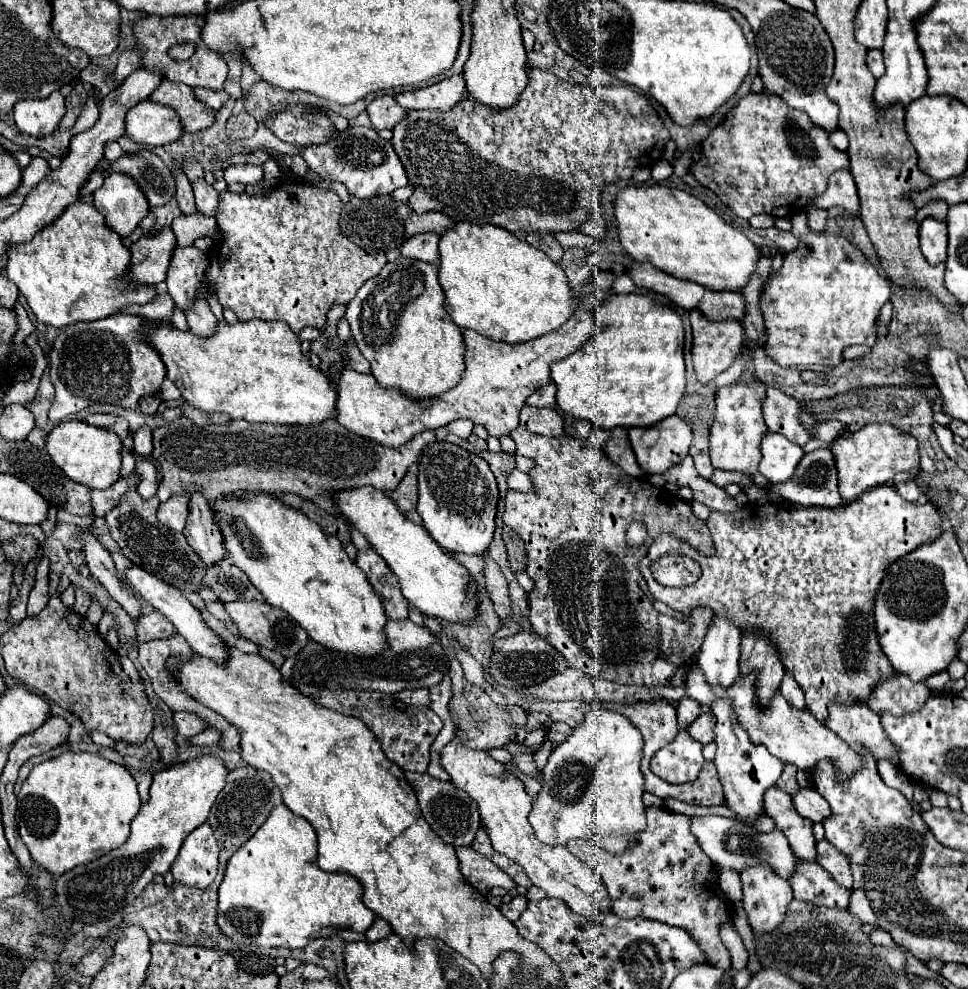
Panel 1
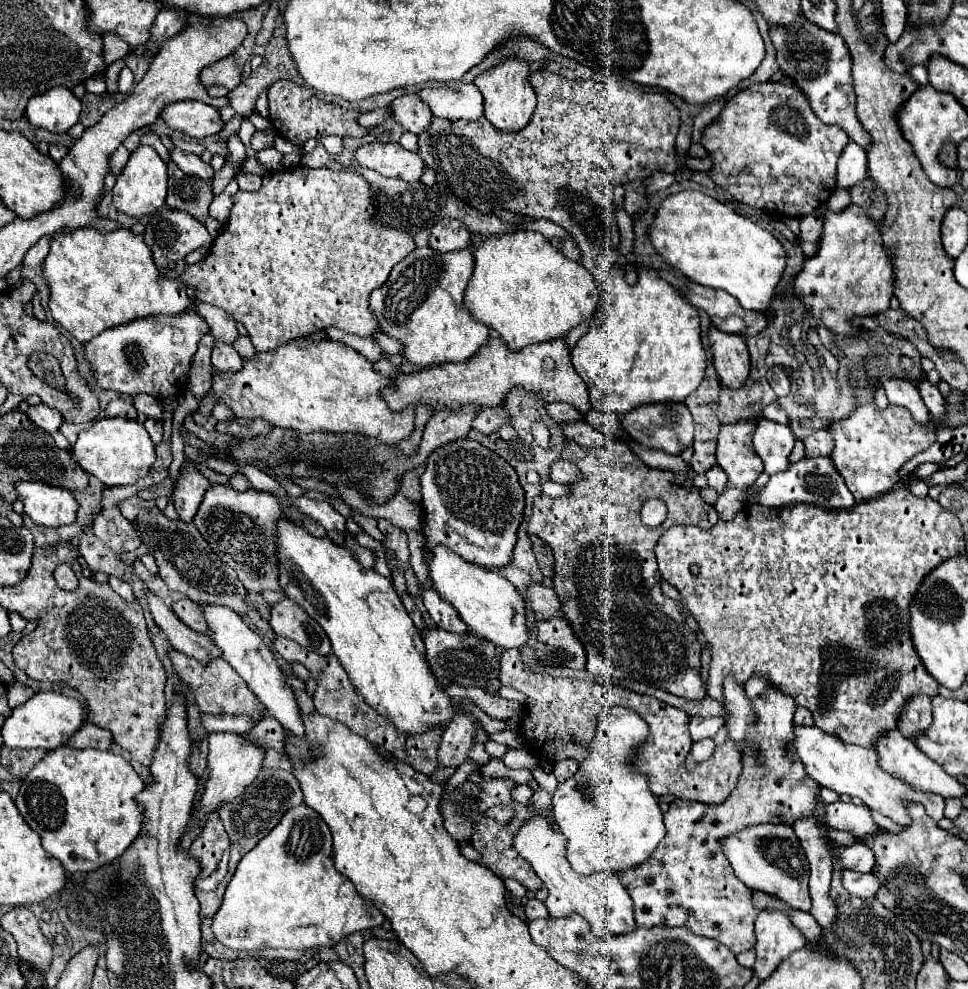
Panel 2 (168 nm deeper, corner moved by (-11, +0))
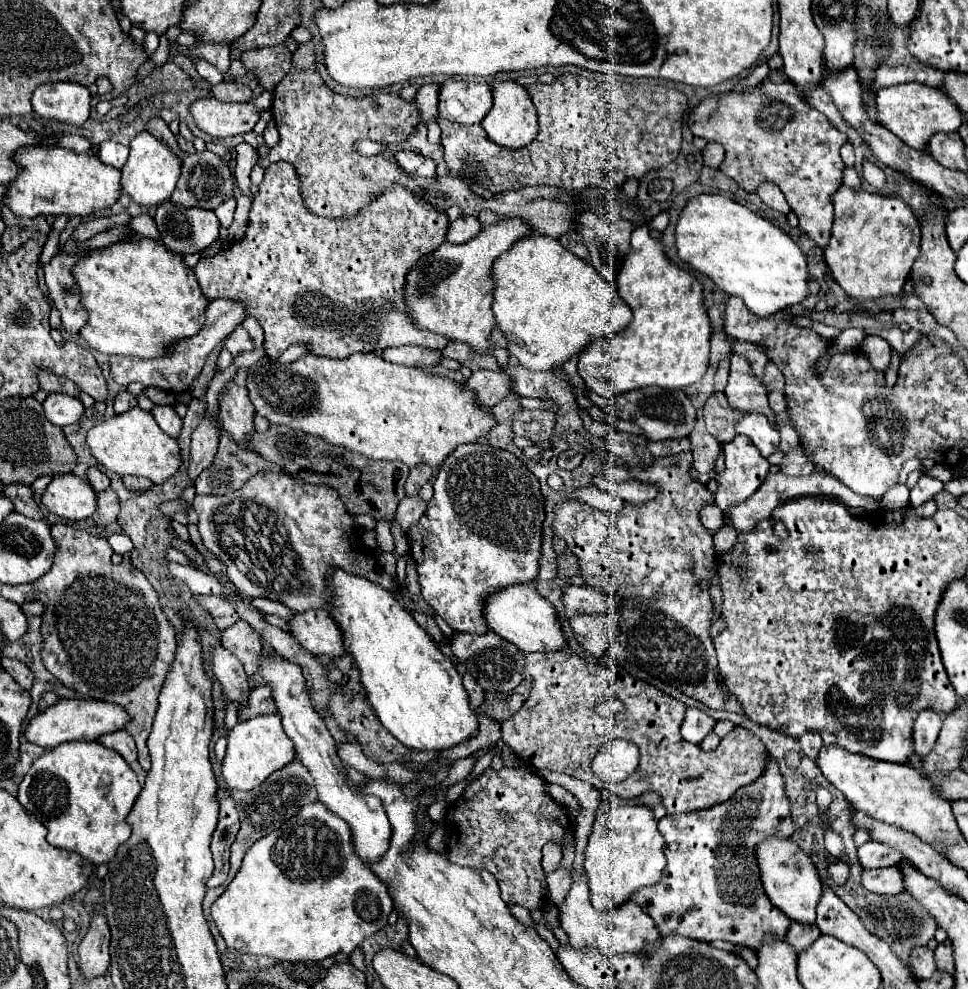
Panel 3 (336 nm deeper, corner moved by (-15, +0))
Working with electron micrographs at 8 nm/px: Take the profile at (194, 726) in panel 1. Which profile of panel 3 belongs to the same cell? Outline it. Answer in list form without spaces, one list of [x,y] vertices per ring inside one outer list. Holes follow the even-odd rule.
[[[267,685],[263,687],[255,687],[251,691],[251,699],[249,699],[249,707],[243,709],[239,713],[239,719],[247,719],[251,715],[265,715],[265,713],[277,713],[277,707],[275,707],[275,701],[271,697],[271,689]]]

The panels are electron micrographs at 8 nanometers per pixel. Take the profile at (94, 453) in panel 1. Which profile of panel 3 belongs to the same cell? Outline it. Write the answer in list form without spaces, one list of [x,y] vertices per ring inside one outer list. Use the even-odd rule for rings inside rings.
[[[131,407],[129,411],[89,429],[87,443],[97,463],[105,469],[117,475],[141,475],[153,483],[169,481],[183,463],[177,439],[165,435],[155,423],[151,411],[143,411],[141,407]]]

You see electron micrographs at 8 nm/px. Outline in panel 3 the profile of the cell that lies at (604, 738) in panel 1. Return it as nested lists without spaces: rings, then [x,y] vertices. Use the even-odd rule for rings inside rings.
[[[619,805],[613,811],[595,817],[593,831],[585,849],[587,885],[591,889],[591,905],[597,911],[615,911],[645,885],[657,885],[665,869],[663,835],[657,829],[657,819],[649,807]]]

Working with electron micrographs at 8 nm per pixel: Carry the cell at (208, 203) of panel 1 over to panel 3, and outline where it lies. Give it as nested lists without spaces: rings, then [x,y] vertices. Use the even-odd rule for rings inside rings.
[[[153,117],[153,119],[149,119],[149,123],[147,123],[147,127],[145,127],[153,137],[157,137],[159,141],[163,141],[163,143],[167,143],[179,157],[183,157],[183,153],[181,153],[181,149],[177,147],[177,141],[175,141],[175,135],[169,131],[169,127],[167,127],[167,123],[161,119],[161,117]]]

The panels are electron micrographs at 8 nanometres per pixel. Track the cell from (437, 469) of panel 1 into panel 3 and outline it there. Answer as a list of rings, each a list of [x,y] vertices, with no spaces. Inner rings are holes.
[[[469,443],[457,447],[443,461],[433,489],[435,495],[429,501],[427,513],[407,531],[409,553],[417,563],[421,595],[451,629],[487,633],[489,625],[483,617],[485,601],[505,587],[537,581],[545,521],[545,499],[539,481],[513,453],[489,443]]]

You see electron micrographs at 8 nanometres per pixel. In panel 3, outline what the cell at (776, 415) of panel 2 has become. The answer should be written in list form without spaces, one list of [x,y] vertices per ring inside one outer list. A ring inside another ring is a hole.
[[[771,391],[769,393],[769,405],[775,413],[783,413],[785,411],[785,395],[781,391]]]

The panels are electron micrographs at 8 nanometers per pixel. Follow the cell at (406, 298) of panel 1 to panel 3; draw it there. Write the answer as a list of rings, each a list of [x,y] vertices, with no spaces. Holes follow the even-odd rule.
[[[501,217],[493,225],[483,227],[477,237],[467,243],[453,245],[443,243],[437,251],[423,257],[407,275],[405,295],[413,321],[421,329],[445,335],[451,341],[465,341],[473,349],[493,353],[503,367],[509,361],[507,349],[495,349],[491,331],[495,327],[491,303],[493,303],[493,261],[507,253],[515,241],[533,235],[533,227],[521,217]]]

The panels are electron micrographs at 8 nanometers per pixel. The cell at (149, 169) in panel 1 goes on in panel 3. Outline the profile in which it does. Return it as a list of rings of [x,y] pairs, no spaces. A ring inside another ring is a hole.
[[[199,151],[199,153],[189,153],[183,157],[183,171],[181,171],[181,179],[175,187],[175,193],[171,195],[171,201],[175,205],[183,205],[183,207],[203,207],[203,209],[217,209],[223,201],[233,197],[233,173],[231,173],[231,165],[225,163],[219,155],[211,153],[211,151]]]

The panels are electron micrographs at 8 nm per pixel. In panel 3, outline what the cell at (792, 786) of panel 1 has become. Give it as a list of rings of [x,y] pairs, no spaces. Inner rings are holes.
[[[767,757],[765,773],[755,783],[739,789],[729,801],[693,813],[663,817],[659,821],[659,831],[665,839],[667,857],[663,879],[655,887],[639,889],[631,899],[655,921],[663,935],[685,935],[707,943],[719,939],[749,947],[753,951],[761,949],[765,935],[785,939],[791,921],[767,899],[759,875],[759,865],[755,861],[755,851],[761,841],[767,837],[789,839],[795,831],[795,825],[791,821],[791,803],[785,795],[785,779],[779,773],[777,761],[773,757]]]

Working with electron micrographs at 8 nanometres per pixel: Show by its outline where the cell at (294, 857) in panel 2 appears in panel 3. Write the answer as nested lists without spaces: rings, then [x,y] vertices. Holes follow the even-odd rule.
[[[319,801],[303,807],[303,811],[279,827],[279,831],[251,845],[239,873],[211,905],[213,921],[229,949],[265,955],[277,961],[321,961],[335,953],[349,955],[365,937],[387,925],[391,911],[393,899],[385,883],[355,855],[347,823],[331,815]]]

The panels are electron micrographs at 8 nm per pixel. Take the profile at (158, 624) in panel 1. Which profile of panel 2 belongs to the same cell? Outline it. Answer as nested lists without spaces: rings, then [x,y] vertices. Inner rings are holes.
[[[183,597],[181,601],[177,601],[177,603],[173,605],[173,613],[175,613],[189,629],[193,629],[195,633],[205,633],[205,631],[207,631],[207,629],[203,627],[203,617],[199,615],[199,609],[197,609],[197,605],[195,605],[191,599]]]

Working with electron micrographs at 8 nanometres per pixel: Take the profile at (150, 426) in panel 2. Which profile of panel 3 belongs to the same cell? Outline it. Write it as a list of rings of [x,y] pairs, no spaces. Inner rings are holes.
[[[155,405],[151,413],[155,415],[157,425],[159,425],[159,427],[161,427],[161,429],[163,429],[167,435],[177,437],[177,435],[181,433],[181,425],[183,425],[183,421],[181,421],[181,417],[175,413],[175,409],[173,409],[173,407]]]

